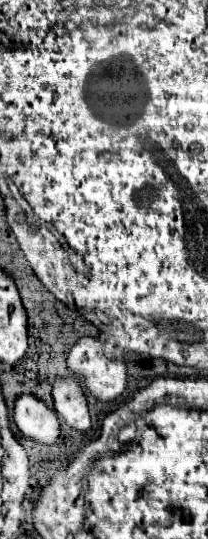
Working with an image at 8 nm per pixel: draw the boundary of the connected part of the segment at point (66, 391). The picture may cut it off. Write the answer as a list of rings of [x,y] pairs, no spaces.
[[[66,377],[58,379],[52,389],[54,397],[54,409],[56,413],[78,433],[90,431],[90,415],[88,415],[88,403],[82,395],[82,389],[78,385],[78,379]]]

